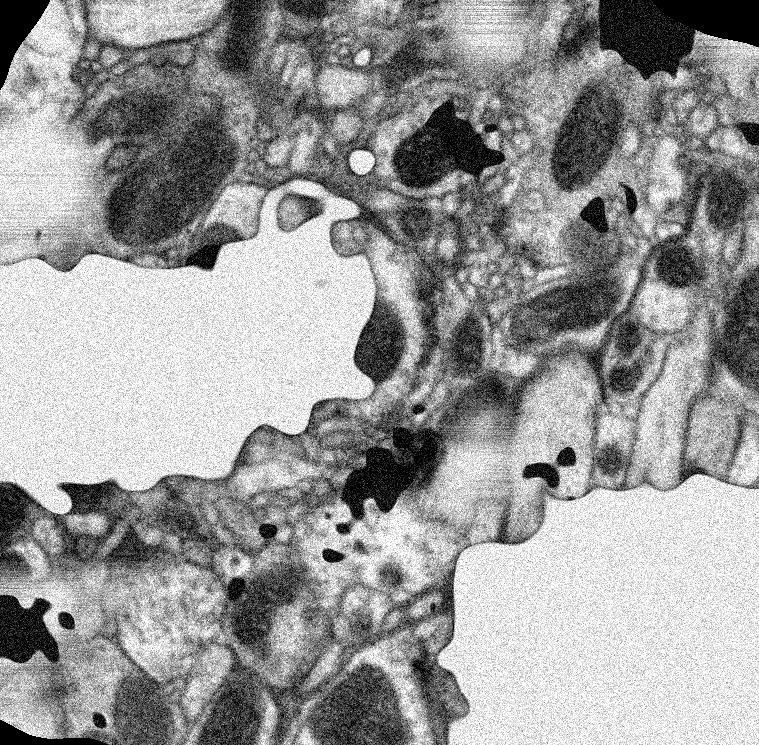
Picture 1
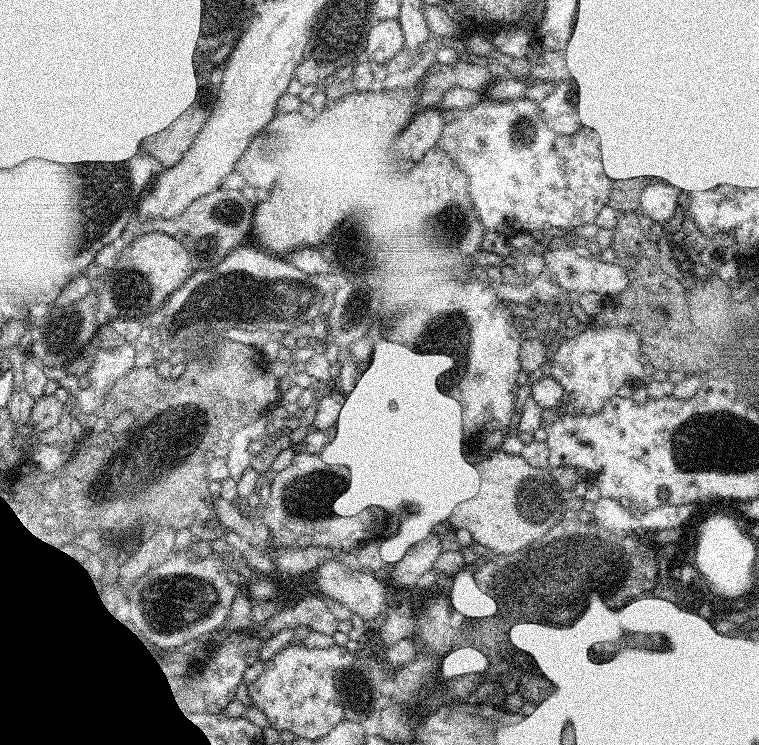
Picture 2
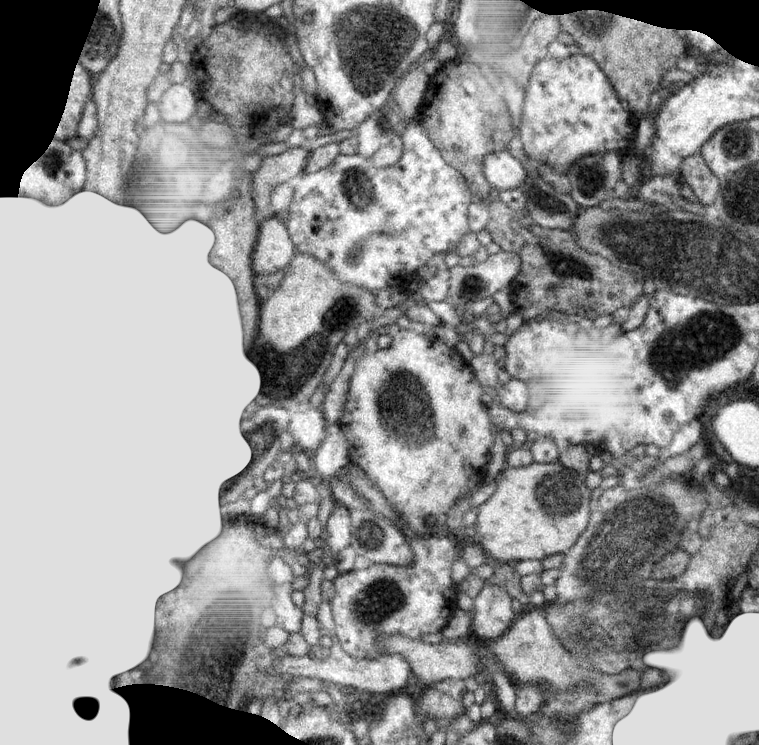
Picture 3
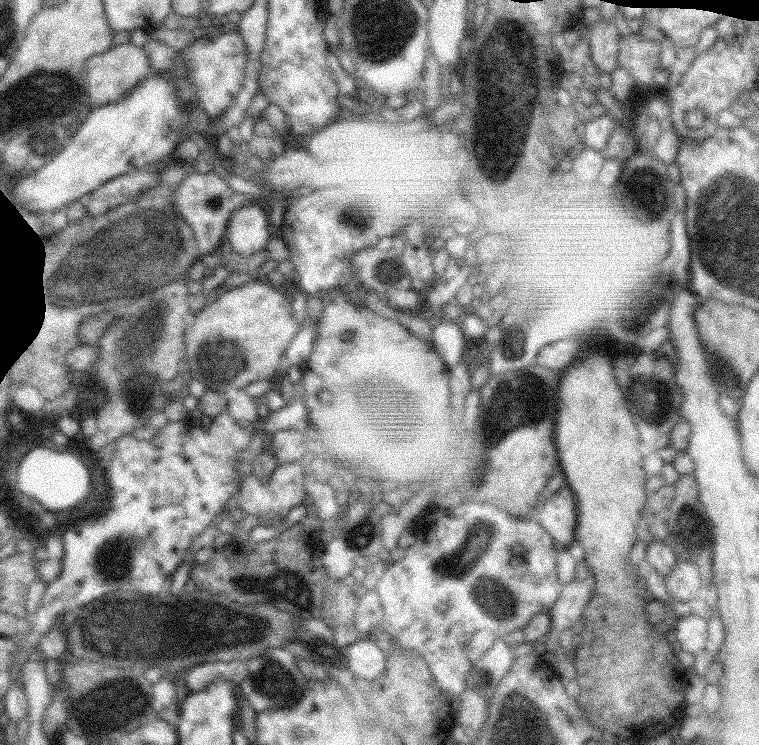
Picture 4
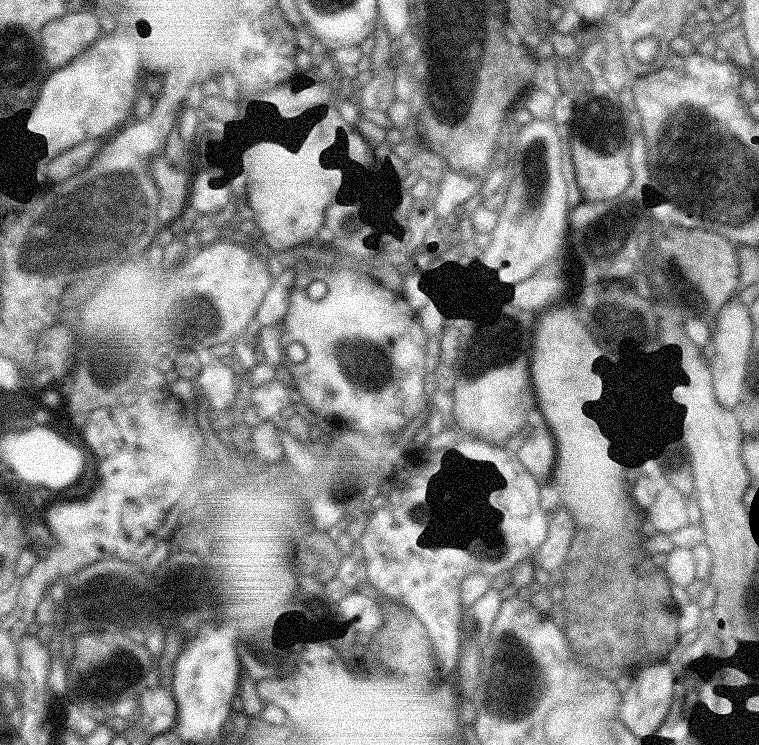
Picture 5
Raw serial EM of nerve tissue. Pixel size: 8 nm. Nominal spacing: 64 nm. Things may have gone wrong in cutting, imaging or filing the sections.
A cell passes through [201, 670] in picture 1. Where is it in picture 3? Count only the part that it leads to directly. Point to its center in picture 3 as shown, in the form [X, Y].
[519, 62]

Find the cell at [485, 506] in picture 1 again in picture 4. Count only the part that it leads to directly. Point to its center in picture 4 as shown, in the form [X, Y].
[558, 514]

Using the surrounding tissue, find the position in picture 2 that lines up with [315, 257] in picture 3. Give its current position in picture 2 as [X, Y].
[449, 169]

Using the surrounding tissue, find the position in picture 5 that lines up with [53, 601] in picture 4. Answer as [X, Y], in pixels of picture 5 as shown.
[41, 575]

